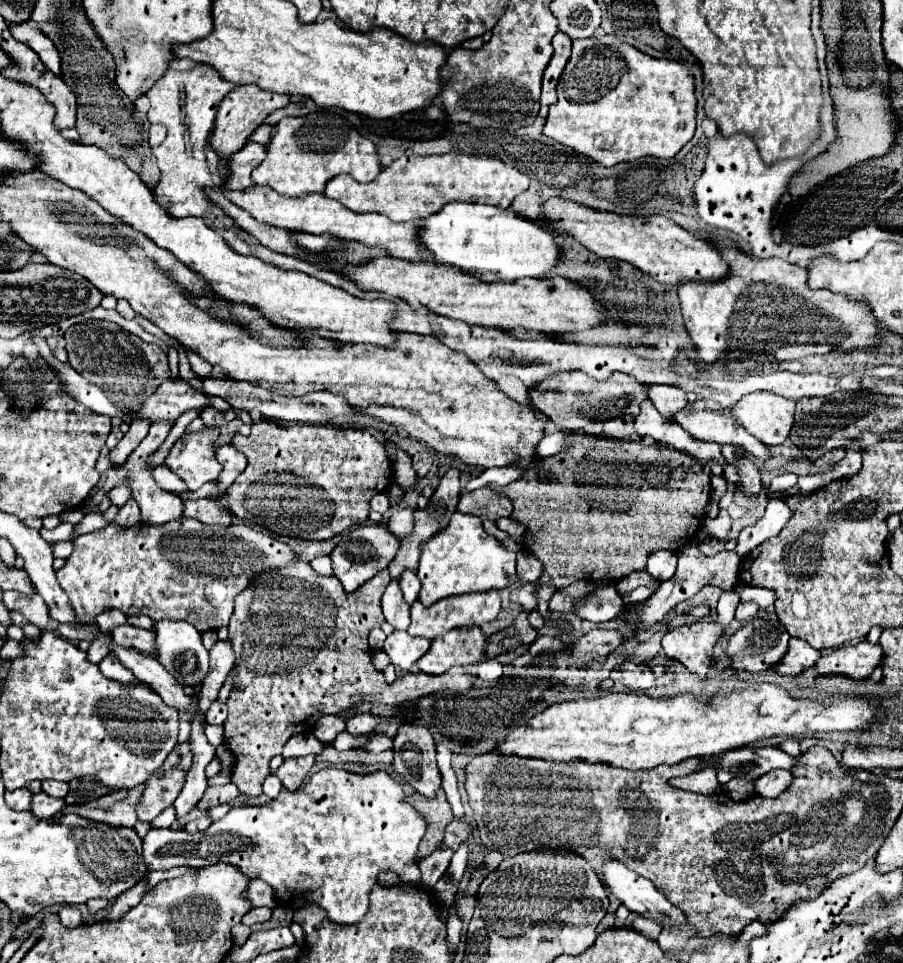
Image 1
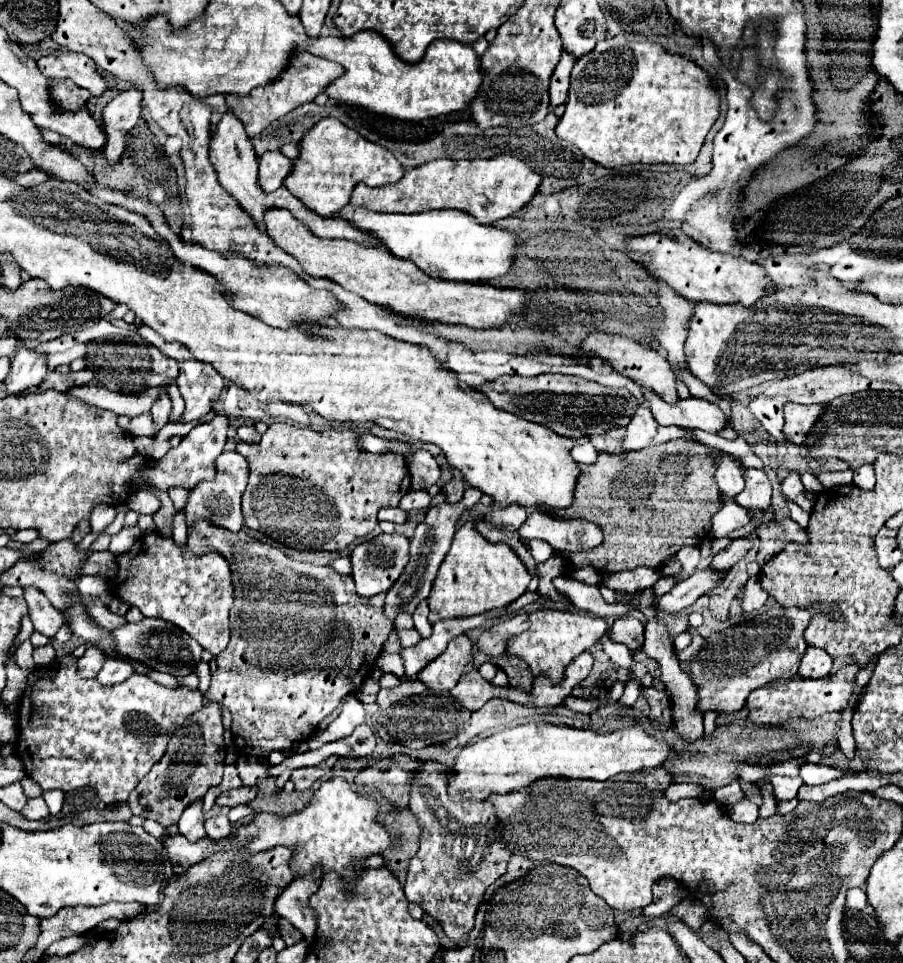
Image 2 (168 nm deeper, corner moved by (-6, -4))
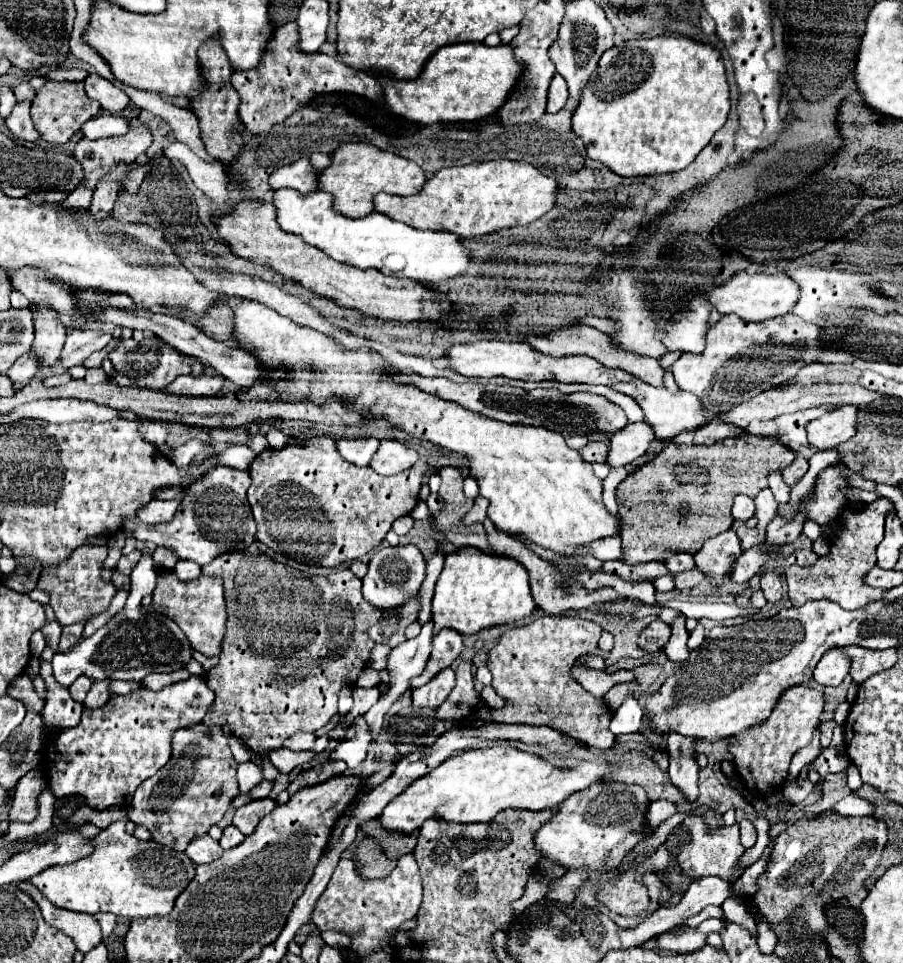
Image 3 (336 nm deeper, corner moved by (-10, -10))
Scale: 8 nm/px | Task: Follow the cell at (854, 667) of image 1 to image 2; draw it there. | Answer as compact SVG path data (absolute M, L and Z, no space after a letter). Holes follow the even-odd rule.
M845 664L835 674L825 678L797 678L793 676L789 682L779 682L773 686L763 686L755 690L747 698L749 706L749 720L757 726L771 726L771 724L785 724L791 718L817 718L825 712L843 712L855 688L855 676L861 670L859 664Z

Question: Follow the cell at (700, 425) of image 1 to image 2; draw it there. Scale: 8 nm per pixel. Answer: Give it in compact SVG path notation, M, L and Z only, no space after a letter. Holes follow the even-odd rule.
M649 390L643 392L655 420L663 426L683 426L691 430L719 434L729 424L725 412L717 404L711 404L703 398L687 398L679 400L677 404L667 404L657 394Z

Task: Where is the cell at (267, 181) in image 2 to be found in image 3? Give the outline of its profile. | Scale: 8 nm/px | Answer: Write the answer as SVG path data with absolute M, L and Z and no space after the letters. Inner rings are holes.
M299 158L297 162L275 170L269 178L269 186L273 190L295 188L301 194L309 194L309 192L315 192L319 188L317 186L317 174L319 174L319 170L315 170L311 166L309 158Z

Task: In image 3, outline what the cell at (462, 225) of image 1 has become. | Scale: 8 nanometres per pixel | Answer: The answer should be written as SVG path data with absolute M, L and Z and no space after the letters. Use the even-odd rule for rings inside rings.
M279 188L273 194L273 204L277 208L277 224L281 230L301 236L305 242L317 246L337 262L345 262L363 270L375 268L385 276L437 282L463 274L471 264L467 250L455 234L409 228L407 224L391 220L381 212L373 212L359 220L347 218L333 212L333 194L325 190L301 194L293 188Z

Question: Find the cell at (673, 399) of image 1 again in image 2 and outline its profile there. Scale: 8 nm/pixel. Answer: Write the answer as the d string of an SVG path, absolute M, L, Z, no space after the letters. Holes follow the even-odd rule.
M591 334L583 342L583 350L587 356L599 356L603 360L609 360L617 370L621 370L623 374L633 378L641 388L651 388L665 402L679 400L677 388L675 388L675 384L677 384L675 374L673 374L669 362L661 354L657 354L657 350L653 350L649 346L641 346L635 340L629 340L623 336L607 336L607 334Z

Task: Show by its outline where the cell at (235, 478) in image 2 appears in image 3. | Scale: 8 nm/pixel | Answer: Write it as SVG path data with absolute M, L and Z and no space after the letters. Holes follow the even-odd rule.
M215 468L213 472L193 482L171 522L143 524L139 522L139 518L133 518L125 524L125 530L135 530L137 540L151 540L157 546L173 550L177 560L193 560L199 566L205 566L213 558L225 552L245 550L257 540L257 526L247 502L249 486L251 478L247 472L239 472L233 468Z

